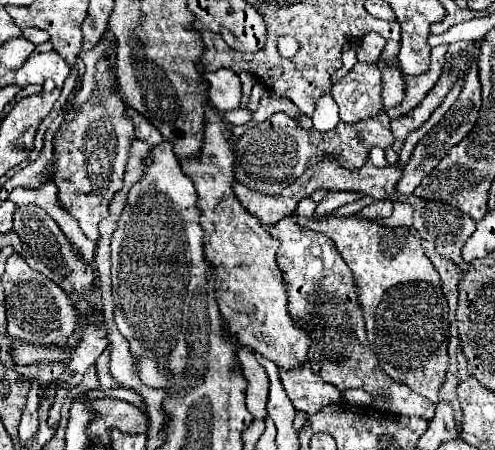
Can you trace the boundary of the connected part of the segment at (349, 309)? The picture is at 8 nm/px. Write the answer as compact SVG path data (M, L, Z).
M292 217L270 227L270 235L280 241L276 263L288 289L288 315L292 315L292 321L302 327L312 341L308 351L312 371L326 383L336 385L340 393L358 387L366 389L375 396L379 411L416 415L430 421L434 403L390 379L378 365L378 359L366 339L362 311L356 303L356 285L352 285L352 273L344 259L340 259L334 243L326 235L298 227Z

